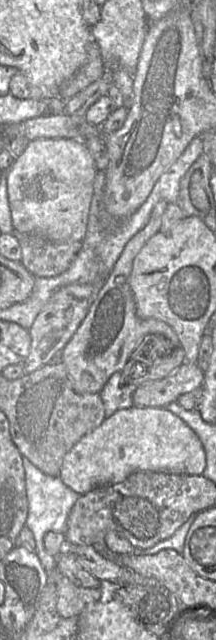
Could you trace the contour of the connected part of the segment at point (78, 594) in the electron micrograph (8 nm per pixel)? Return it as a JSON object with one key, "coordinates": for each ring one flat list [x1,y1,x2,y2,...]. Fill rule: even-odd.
{"coordinates":[[58,569,48,573,48,580,52,580,56,586,56,609,64,618,78,616,88,604,100,601,100,588,78,587,71,583]]}

